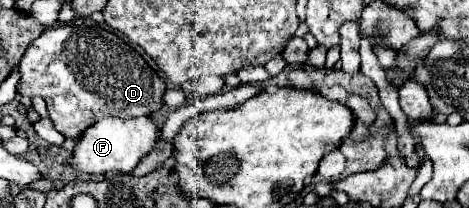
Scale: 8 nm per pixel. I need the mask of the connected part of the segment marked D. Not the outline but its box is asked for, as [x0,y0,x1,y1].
[17,25,165,139]

